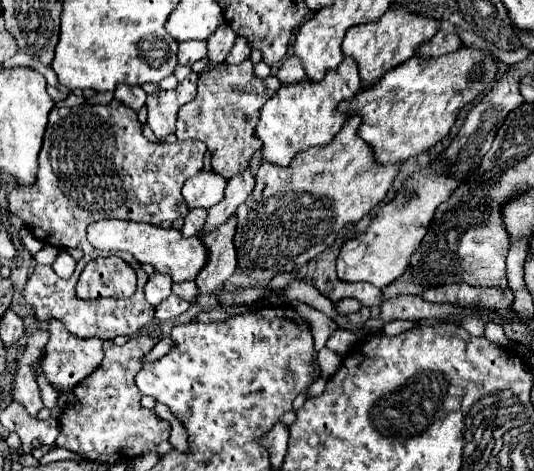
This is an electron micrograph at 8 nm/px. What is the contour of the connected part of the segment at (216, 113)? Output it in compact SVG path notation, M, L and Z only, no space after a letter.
M245 60L239 66L223 62L217 68L199 76L199 92L179 110L175 134L179 140L195 138L205 142L207 148L213 152L213 170L229 180L249 164L251 156L257 150L261 150L261 142L255 136L255 126L259 122L259 112L263 104L267 102L267 98L271 98L271 94L275 94L275 90L279 90L279 86L281 82L277 76L257 78L253 74L251 60Z

